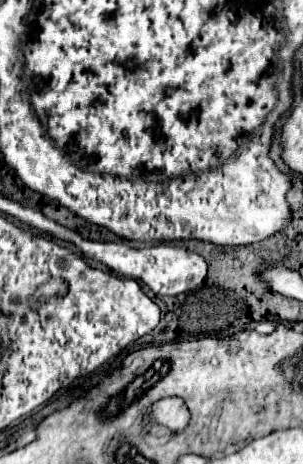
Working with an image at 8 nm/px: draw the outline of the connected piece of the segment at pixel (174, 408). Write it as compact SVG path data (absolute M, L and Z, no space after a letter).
M177 396L161 398L149 406L149 424L159 424L179 434L189 424L189 410Z

